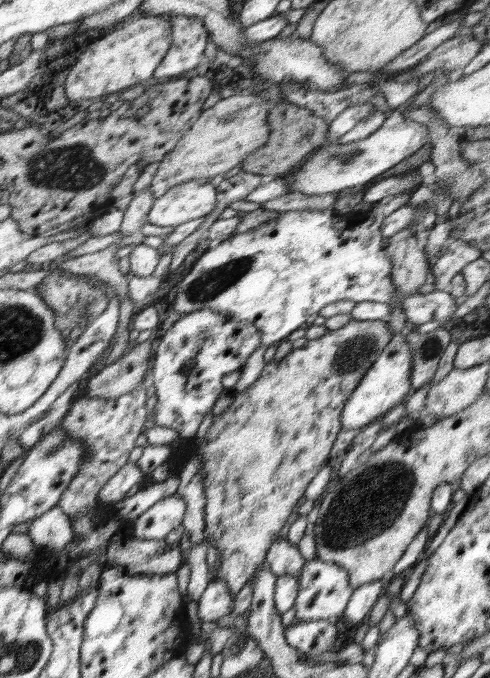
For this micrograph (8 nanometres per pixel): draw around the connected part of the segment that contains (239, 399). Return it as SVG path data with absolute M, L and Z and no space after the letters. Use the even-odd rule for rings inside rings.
M351 319L344 327L328 330L324 336L292 349L282 360L267 362L254 385L234 393L234 402L224 414L214 418L203 442L196 443L192 439L186 444L187 439L184 439L185 445L180 451L172 452L169 456L175 458L174 477L180 476L188 458L195 454L203 456L201 479L208 498L204 508L203 544L215 546L220 554L221 563L216 578L228 585L232 598L249 582L257 566L265 563L267 552L281 528L295 516L298 505L304 500L306 487L327 464L332 444L341 431L342 409L356 385L396 333L389 330L386 319Z

